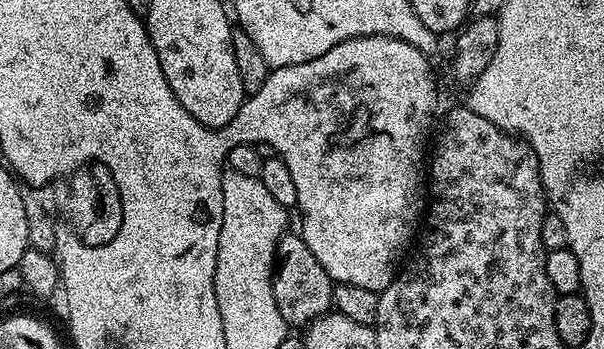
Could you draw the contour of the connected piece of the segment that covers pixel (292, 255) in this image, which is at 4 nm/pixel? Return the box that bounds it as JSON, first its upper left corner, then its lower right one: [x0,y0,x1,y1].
[272,233,335,328]

